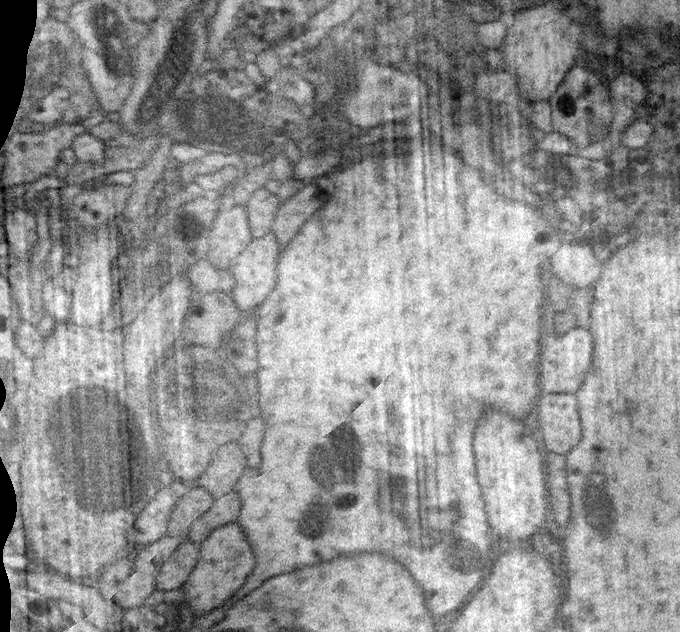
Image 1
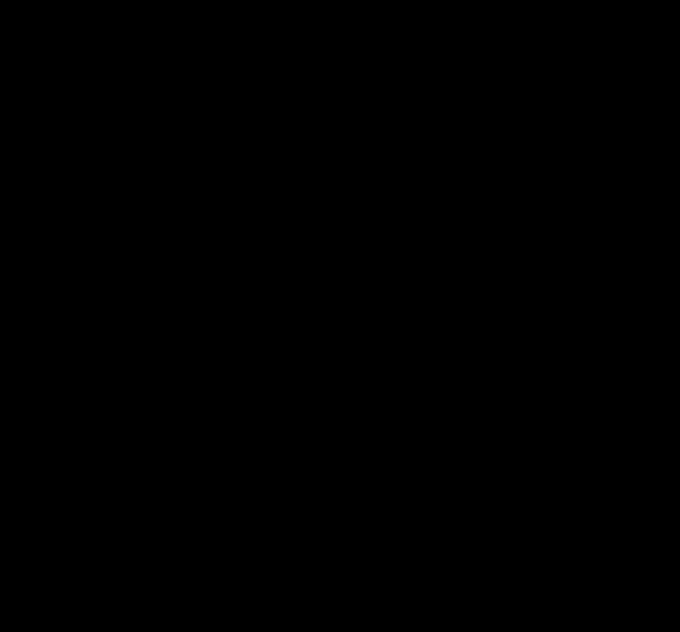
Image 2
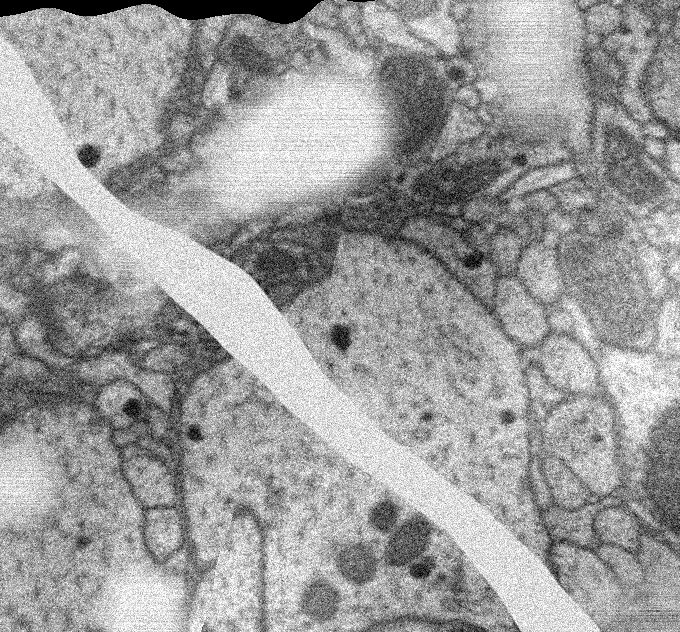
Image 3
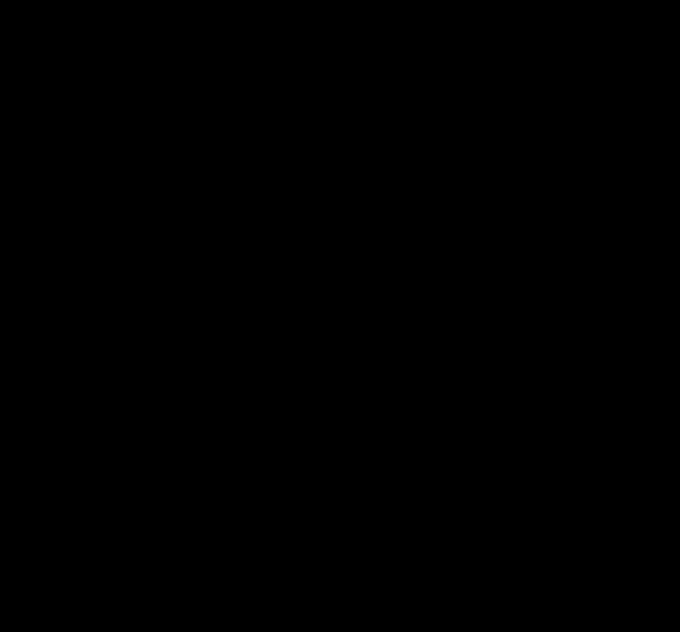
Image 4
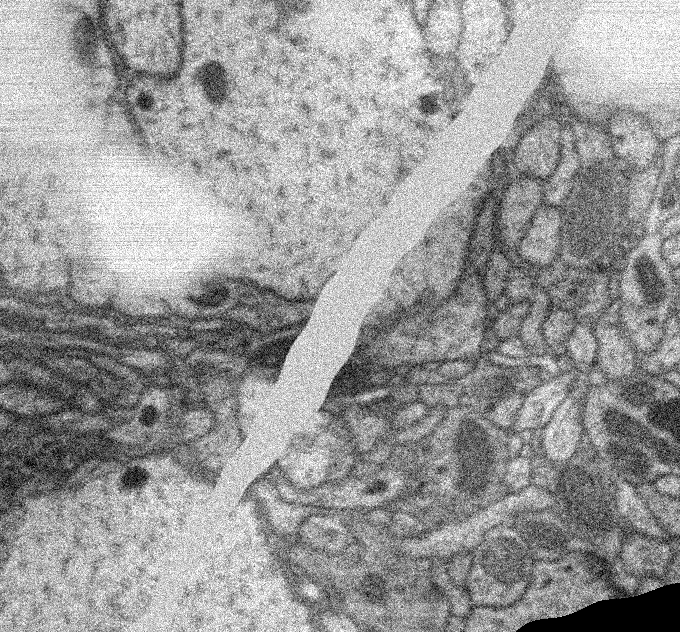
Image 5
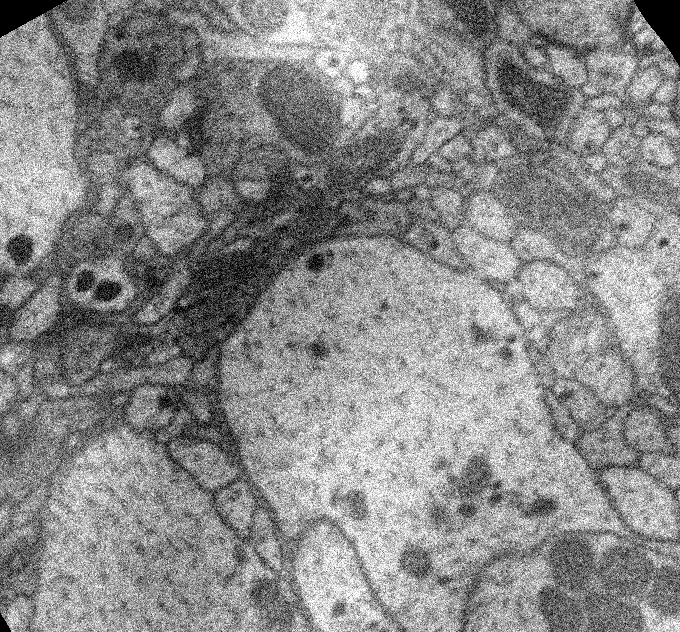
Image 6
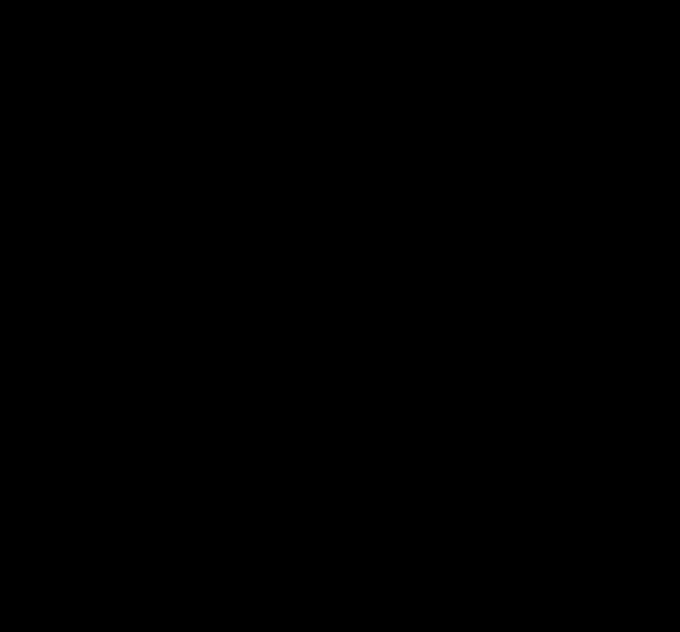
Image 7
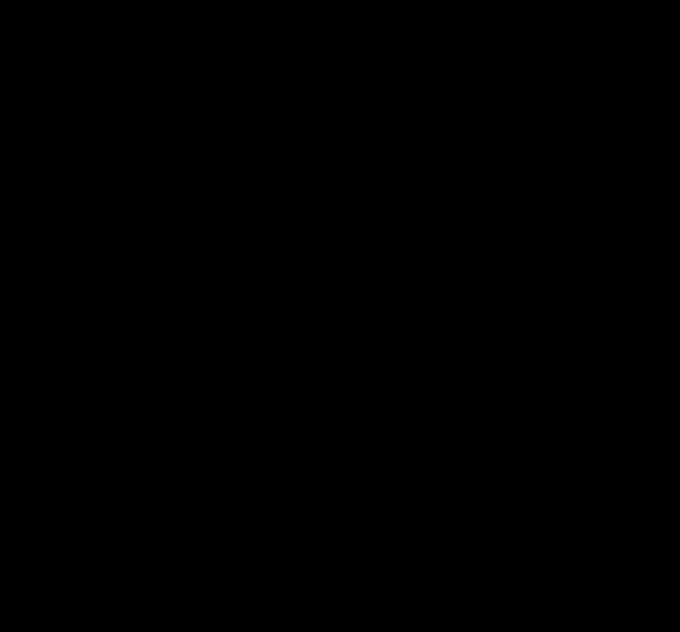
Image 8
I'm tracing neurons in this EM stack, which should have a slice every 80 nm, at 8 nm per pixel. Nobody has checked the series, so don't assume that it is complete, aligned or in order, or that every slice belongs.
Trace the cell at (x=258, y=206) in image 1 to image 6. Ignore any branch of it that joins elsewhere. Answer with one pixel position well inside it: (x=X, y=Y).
(x=450, y=205)

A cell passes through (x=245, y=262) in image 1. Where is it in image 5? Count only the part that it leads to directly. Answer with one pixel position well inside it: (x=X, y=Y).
(x=521, y=200)

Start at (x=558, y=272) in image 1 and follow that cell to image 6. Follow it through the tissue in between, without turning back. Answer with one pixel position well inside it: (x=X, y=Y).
(x=152, y=407)

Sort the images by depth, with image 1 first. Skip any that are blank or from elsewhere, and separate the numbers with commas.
1, 3, 6, 5

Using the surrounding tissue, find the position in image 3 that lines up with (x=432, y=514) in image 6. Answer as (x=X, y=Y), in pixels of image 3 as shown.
(x=353, y=565)

